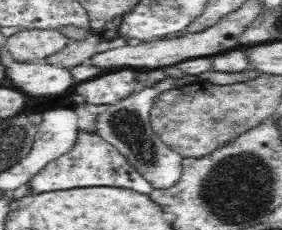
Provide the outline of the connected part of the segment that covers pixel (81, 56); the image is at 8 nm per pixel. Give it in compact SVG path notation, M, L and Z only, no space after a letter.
M92 32L86 40L81 40L79 42L70 41L66 48L45 57L42 61L47 64L59 65L63 68L70 69L71 67L86 63L91 56L98 52L109 50L111 44L107 44L107 42L103 41L105 40L101 34Z

